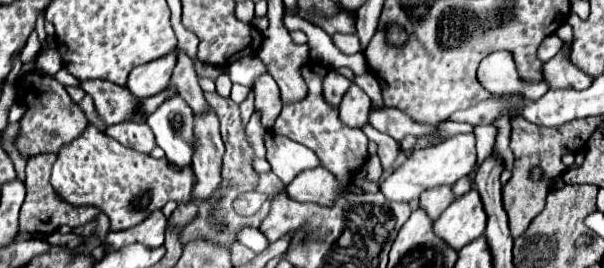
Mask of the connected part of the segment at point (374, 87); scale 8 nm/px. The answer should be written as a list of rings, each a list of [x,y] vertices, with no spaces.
[[[370,72],[356,76],[354,83],[370,97],[372,105],[376,105],[376,107],[384,105],[379,82]]]

